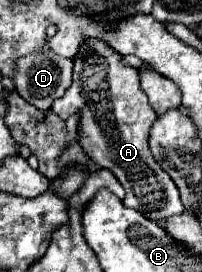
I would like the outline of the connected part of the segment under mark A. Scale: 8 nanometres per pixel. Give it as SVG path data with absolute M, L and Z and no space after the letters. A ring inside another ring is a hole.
M103 40L83 42L73 58L73 84L53 102L51 112L65 120L75 108L83 110L83 148L91 162L111 170L121 180L127 192L123 198L127 208L141 212L157 224L165 224L169 218L183 214L183 204L175 182L155 162L149 148L149 130L157 114L139 86L139 70L121 64L119 58L121 56L111 46L103 44Z

